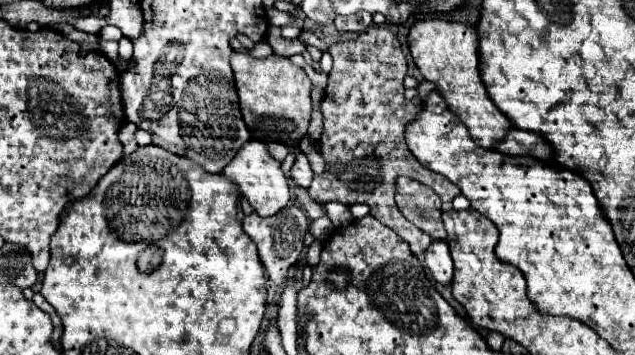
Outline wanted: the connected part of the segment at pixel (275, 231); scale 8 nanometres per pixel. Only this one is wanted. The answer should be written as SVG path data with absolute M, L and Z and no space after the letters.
M291 204L289 208L283 208L281 212L277 212L275 216L269 216L269 218L261 218L255 212L251 216L245 216L243 230L257 244L259 258L261 258L261 262L263 262L263 266L265 266L265 270L267 270L267 274L269 274L269 278L271 278L273 284L283 286L287 282L289 268L295 266L297 260L299 260L299 256L301 256L307 228L309 228L307 216L295 204Z

